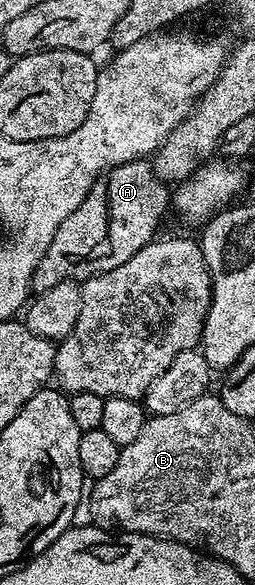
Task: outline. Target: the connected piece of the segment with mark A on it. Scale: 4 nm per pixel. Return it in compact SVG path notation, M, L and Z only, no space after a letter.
M148 160L128 161L122 165L117 165L114 169L106 169L98 177L97 182L91 187L87 199L59 223L59 231L55 231L55 239L51 239L51 247L39 259L39 267L35 267L33 272L32 288L40 291L55 287L55 283L64 281L75 281L84 283L90 277L111 271L115 267L120 267L122 263L127 263L135 251L139 251L148 245L150 241L158 236L157 228L161 225L161 220L171 209L171 189L166 182L155 175L152 164Z

